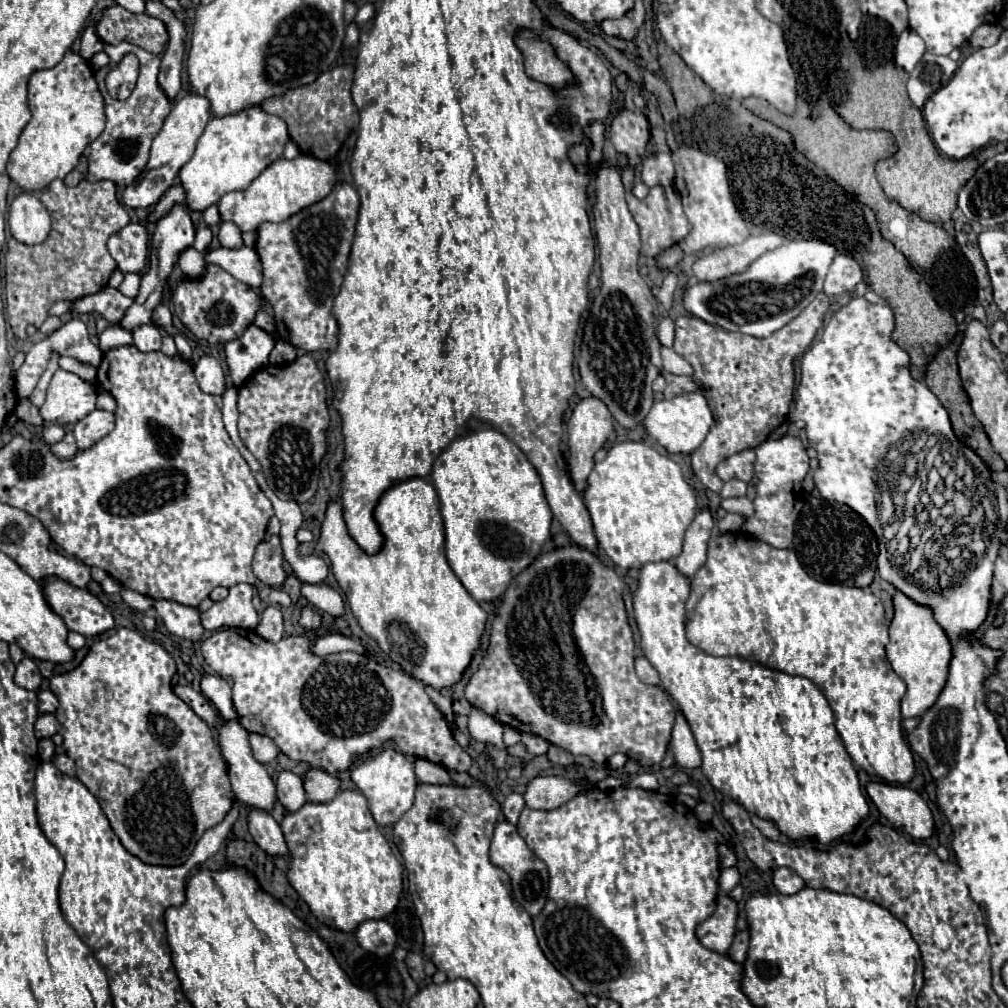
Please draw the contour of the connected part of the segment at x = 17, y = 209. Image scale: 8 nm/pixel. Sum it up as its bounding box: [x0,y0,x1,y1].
[8,193,50,245]

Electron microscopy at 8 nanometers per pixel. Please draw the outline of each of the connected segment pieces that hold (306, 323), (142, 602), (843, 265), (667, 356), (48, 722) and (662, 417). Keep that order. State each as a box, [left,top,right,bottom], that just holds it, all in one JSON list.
[[256,183,360,351],[120,589,154,611],[824,255,864,295],[662,347,694,375],[34,713,60,739],[644,391,714,453]]

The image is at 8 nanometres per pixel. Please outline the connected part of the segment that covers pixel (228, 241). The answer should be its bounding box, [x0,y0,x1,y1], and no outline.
[218,223,242,247]

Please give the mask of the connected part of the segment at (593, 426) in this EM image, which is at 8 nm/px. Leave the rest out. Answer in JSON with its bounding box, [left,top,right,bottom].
[568,397,614,491]

